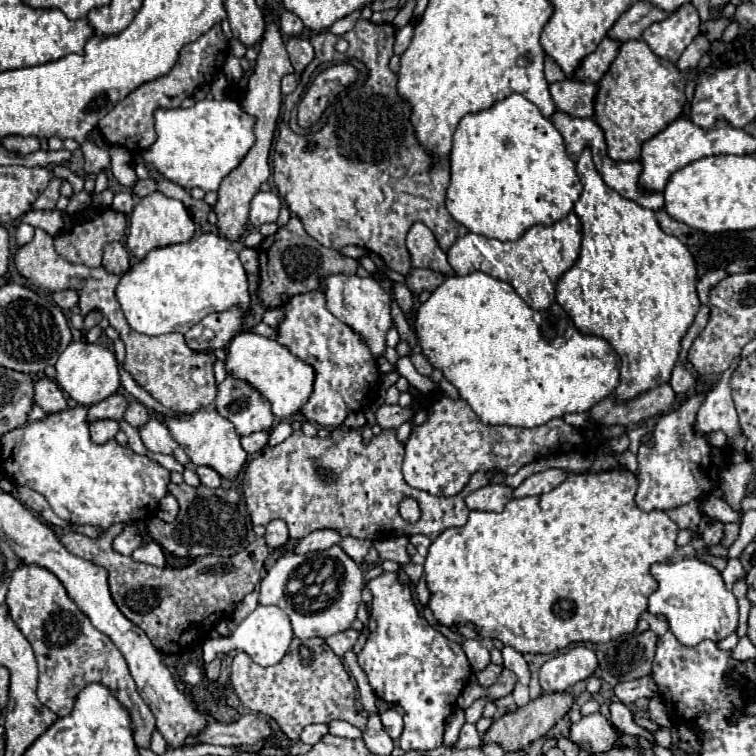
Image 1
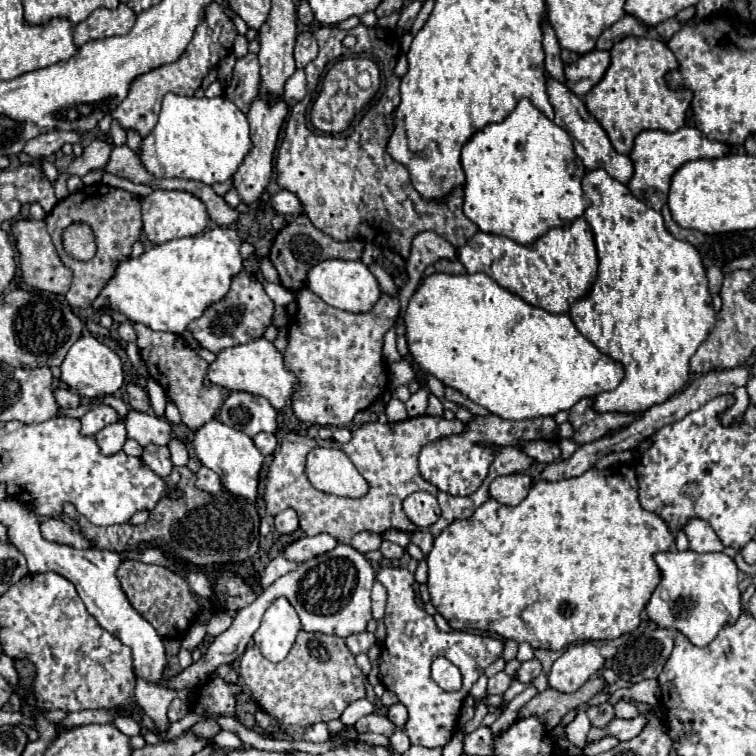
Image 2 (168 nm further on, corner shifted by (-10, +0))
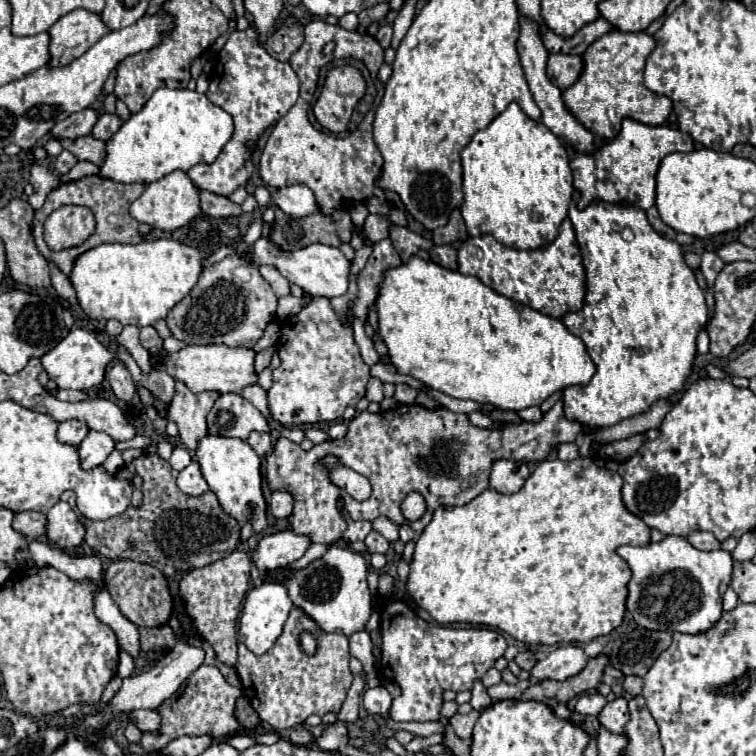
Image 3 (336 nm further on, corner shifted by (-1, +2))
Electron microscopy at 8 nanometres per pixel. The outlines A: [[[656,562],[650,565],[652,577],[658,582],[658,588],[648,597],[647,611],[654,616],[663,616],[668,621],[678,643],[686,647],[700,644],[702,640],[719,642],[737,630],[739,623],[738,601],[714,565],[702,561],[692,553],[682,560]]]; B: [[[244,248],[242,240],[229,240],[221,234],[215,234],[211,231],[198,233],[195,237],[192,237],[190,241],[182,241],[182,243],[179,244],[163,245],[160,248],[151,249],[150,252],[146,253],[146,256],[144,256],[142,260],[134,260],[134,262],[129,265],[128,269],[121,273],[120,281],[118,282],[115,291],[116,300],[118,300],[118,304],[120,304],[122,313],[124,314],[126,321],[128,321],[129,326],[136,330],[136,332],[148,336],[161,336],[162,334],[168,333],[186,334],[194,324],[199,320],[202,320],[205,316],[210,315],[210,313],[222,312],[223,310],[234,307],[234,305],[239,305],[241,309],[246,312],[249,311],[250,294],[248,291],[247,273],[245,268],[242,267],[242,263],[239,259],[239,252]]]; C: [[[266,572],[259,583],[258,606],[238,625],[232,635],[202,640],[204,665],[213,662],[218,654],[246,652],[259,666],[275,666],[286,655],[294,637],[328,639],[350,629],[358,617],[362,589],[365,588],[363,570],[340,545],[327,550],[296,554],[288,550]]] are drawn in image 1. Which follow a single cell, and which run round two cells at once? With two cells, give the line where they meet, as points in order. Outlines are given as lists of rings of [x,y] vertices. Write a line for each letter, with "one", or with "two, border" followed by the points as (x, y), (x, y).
A: one
B: one
C: two, border (259, 605), (277, 605), (286, 614), (292, 628), (292, 633), (295, 636)

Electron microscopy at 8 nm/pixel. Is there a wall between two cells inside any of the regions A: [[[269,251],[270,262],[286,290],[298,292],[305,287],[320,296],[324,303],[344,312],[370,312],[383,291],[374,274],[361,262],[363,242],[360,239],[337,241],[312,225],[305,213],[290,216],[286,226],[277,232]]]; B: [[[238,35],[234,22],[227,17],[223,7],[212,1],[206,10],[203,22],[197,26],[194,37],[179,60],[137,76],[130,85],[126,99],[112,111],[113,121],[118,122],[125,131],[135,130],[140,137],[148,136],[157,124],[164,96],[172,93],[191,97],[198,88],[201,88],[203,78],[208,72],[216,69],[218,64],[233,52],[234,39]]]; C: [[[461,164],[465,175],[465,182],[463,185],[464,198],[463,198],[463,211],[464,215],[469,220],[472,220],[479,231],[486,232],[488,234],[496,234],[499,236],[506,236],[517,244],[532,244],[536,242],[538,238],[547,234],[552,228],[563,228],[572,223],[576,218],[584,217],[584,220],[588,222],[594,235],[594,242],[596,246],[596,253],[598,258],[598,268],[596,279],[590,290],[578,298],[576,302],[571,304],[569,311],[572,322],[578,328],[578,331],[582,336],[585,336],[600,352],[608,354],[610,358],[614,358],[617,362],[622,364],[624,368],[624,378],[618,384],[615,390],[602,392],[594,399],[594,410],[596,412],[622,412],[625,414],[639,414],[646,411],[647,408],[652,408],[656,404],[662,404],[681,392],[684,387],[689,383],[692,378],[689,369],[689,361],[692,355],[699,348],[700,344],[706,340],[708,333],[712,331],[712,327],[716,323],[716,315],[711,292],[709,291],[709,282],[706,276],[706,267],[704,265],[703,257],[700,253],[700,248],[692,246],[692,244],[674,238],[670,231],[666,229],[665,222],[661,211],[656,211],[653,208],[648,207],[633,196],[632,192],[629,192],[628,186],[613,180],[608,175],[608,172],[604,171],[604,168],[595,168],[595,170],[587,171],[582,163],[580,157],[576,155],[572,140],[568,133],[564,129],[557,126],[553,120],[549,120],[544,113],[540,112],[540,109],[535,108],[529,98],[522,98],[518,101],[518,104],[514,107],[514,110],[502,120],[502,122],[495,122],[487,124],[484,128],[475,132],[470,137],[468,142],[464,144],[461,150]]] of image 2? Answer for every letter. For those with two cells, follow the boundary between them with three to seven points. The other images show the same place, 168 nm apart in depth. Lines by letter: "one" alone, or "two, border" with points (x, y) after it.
A: two, border (359, 260), (335, 258), (320, 261), (307, 272), (307, 286)
B: one
C: two, border (587, 171), (581, 180), (581, 189), (586, 201), (583, 216)

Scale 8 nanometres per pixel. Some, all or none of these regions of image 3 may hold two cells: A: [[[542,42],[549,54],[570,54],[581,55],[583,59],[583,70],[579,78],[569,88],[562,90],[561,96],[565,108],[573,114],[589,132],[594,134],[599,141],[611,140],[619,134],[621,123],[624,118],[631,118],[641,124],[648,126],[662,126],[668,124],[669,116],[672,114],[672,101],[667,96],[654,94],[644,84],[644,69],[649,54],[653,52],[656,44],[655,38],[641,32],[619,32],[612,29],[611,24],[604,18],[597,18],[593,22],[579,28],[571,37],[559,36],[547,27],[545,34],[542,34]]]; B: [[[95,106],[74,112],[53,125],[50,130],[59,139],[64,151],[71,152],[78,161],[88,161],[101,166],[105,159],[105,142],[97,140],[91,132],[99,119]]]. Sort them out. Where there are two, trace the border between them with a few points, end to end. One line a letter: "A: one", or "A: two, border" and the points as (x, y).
A: two, border (611, 28), (597, 37), (582, 52), (582, 55)
B: two, border (90, 134), (87, 133), (74, 138), (61, 137), (59, 139)

